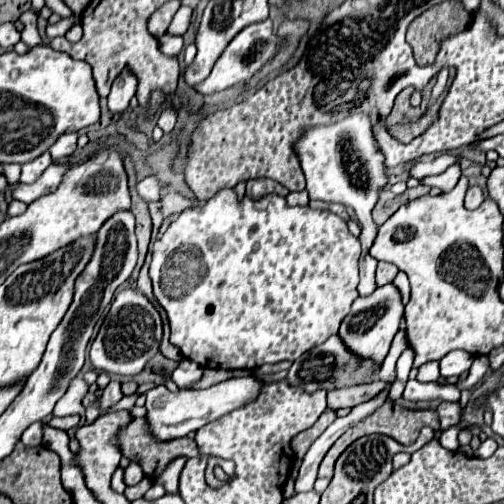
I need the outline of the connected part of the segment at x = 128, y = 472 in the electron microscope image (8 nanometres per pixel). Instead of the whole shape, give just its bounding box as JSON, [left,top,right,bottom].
[124,463,144,487]

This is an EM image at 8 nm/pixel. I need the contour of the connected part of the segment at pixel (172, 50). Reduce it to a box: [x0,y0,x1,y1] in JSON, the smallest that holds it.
[158,35,184,57]

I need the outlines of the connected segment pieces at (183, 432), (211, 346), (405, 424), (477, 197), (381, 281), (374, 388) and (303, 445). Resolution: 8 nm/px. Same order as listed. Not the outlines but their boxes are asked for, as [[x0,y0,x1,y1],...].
[[144,377,262,443],[150,189,360,369],[318,403,438,479],[466,185,484,209],[376,263,398,287],[327,380,386,411],[291,411,336,459]]

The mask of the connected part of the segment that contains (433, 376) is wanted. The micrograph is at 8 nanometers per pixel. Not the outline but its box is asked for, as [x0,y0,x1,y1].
[417,361,440,382]

